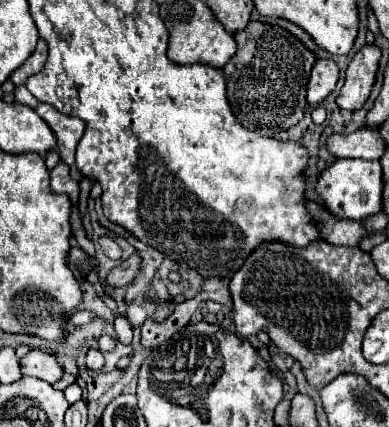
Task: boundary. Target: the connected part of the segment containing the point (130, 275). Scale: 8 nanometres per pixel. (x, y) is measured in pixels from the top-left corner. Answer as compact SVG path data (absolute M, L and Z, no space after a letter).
M139 252L131 254L125 262L121 262L121 266L117 266L115 270L109 272L107 282L109 282L111 286L115 286L115 288L125 286L125 284L131 284L131 282L135 280L137 272L141 270L141 262L143 262L143 258L139 256Z

